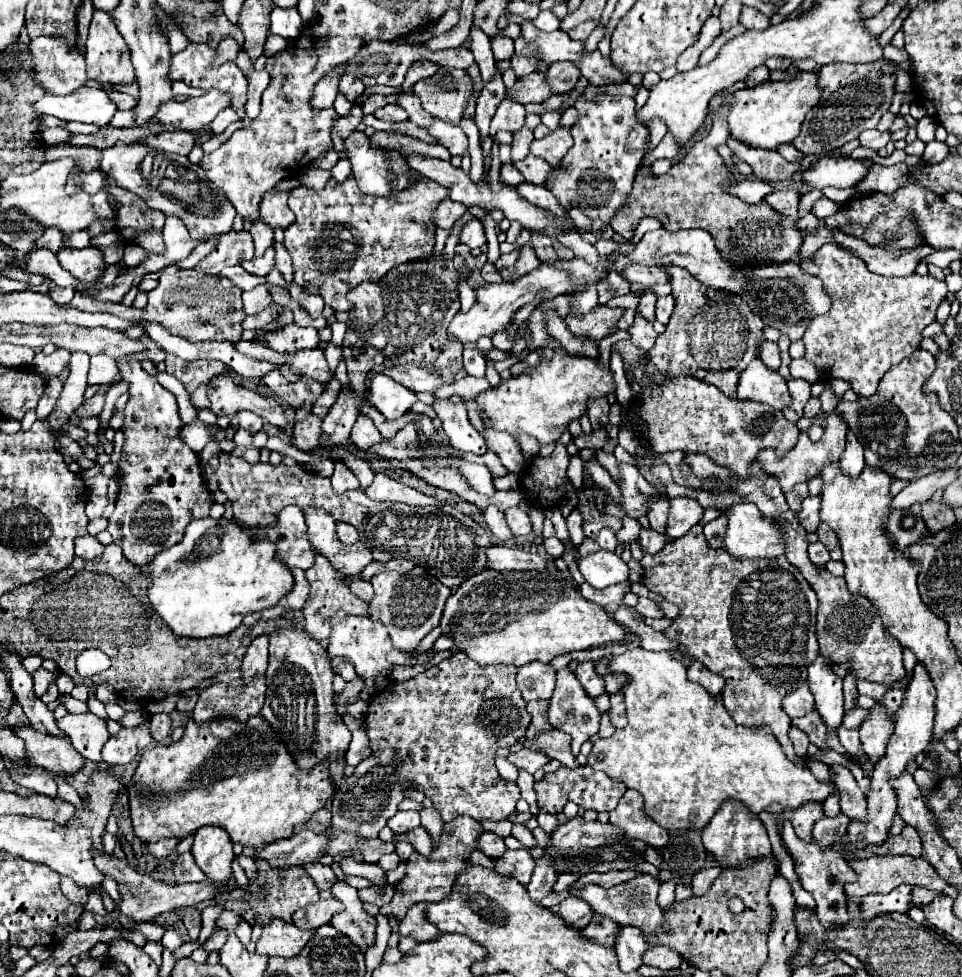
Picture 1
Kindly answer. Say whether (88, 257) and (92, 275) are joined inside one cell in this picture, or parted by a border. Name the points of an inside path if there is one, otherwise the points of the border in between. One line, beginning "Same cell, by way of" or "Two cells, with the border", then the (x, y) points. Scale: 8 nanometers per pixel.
Same cell, by way of (91, 266)

